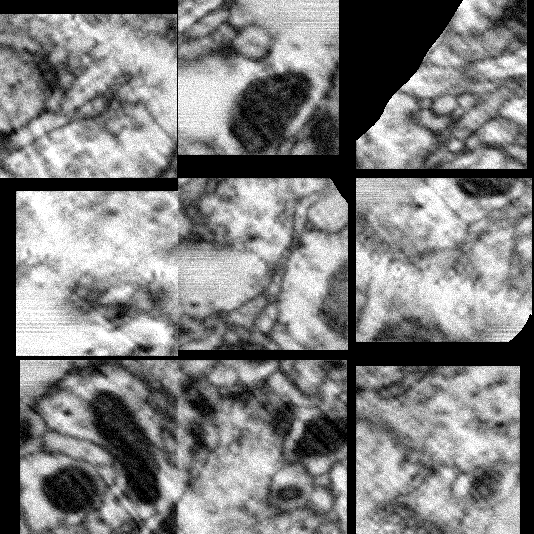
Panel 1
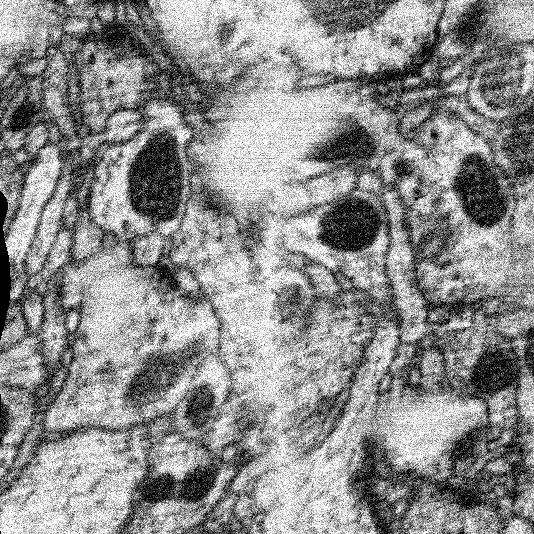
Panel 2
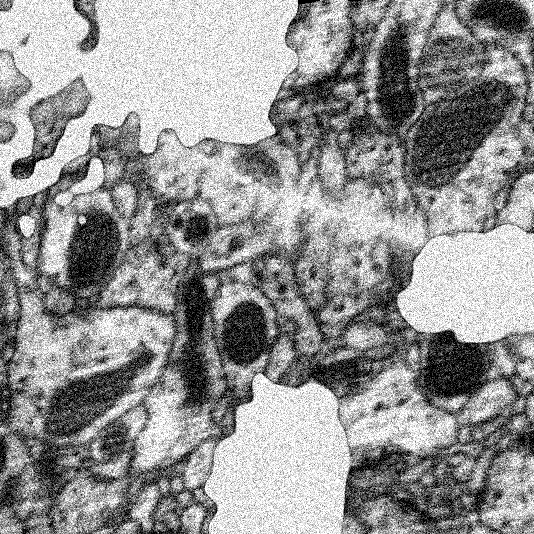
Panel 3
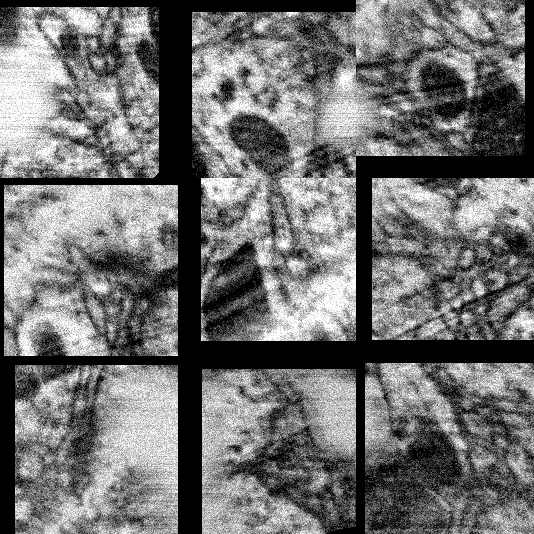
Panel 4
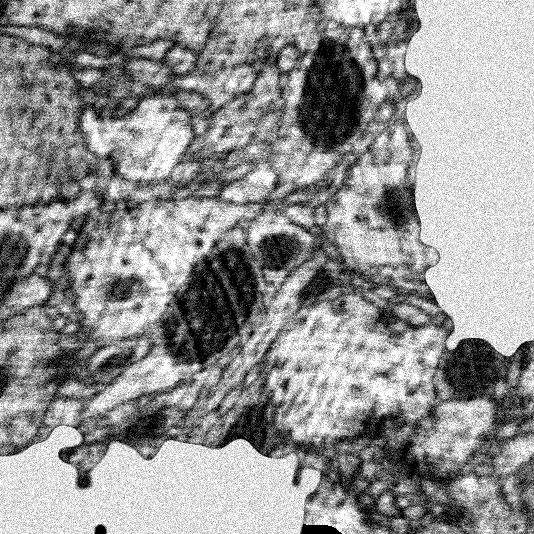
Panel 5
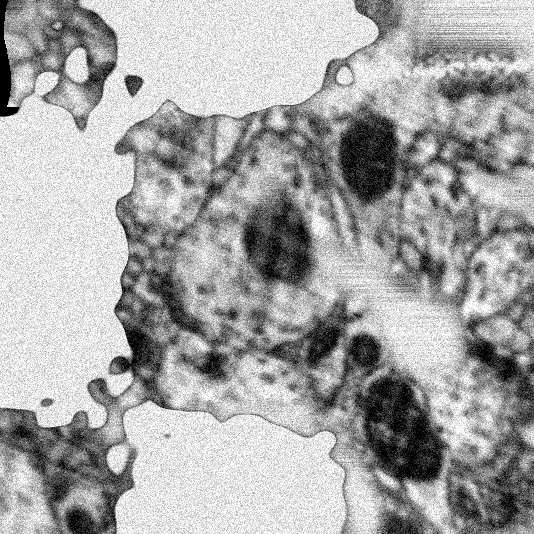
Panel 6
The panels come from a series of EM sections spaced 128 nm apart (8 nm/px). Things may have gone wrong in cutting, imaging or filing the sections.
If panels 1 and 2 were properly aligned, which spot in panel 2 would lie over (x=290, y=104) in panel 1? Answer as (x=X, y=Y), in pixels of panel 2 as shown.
(x=178, y=138)

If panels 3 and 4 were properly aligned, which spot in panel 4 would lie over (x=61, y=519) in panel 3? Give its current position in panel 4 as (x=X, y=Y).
(x=114, y=99)

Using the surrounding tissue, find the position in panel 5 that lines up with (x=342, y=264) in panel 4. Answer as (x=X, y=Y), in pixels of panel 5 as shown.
(x=233, y=65)

